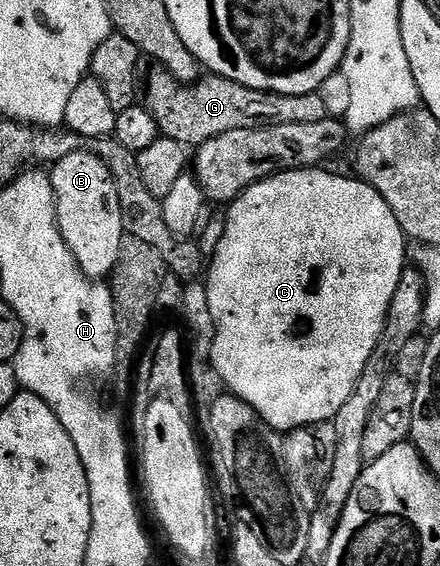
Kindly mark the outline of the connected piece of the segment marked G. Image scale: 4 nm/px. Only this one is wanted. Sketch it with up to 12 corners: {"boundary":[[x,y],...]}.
{"boundary":[[155,61],[139,94],[189,149],[234,129],[329,118],[315,91],[276,95]]}

